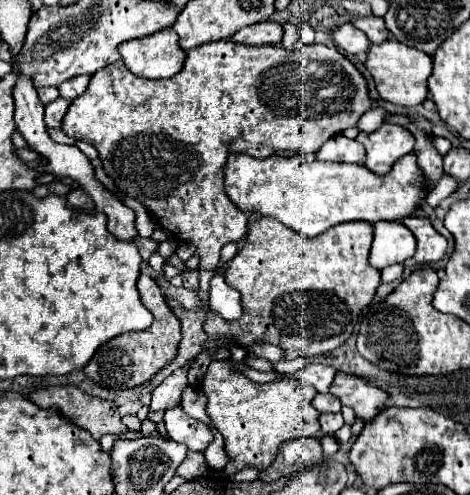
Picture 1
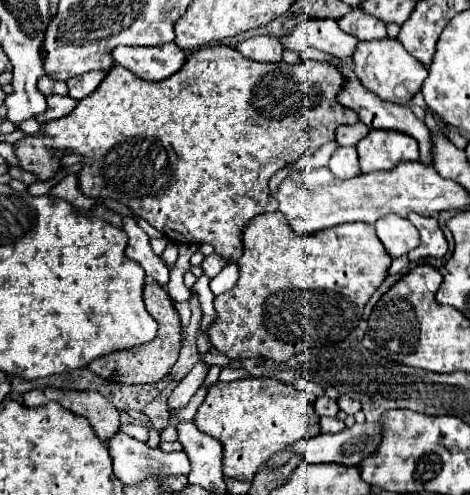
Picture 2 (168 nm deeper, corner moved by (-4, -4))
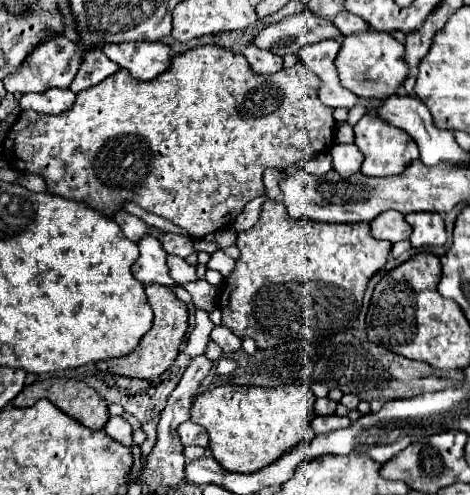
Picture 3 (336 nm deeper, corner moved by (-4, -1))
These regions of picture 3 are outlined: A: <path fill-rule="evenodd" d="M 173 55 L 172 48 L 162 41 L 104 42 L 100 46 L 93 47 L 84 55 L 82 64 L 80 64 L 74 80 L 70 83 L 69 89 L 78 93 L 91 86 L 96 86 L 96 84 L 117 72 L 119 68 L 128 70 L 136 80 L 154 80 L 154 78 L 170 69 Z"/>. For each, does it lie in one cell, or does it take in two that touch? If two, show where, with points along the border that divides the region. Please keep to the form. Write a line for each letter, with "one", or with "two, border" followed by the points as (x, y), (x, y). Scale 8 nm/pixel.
A: two, border (100, 46), (101, 51), (119, 67)

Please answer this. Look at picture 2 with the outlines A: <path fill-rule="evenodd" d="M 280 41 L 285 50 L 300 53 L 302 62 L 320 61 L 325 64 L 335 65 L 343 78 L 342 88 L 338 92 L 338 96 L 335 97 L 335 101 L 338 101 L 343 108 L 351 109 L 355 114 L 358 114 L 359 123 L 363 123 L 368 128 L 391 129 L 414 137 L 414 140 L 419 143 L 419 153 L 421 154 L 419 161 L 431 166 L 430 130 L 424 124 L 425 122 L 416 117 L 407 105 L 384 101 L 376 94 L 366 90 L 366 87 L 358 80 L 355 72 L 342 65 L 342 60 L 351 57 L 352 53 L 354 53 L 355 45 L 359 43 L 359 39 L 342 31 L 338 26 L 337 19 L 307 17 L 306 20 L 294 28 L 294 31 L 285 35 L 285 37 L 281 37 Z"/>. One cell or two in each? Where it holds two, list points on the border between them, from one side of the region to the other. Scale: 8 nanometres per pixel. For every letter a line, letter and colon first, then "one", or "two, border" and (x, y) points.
A: two, border (300, 53), (304, 49), (312, 47), (336, 56), (341, 60)

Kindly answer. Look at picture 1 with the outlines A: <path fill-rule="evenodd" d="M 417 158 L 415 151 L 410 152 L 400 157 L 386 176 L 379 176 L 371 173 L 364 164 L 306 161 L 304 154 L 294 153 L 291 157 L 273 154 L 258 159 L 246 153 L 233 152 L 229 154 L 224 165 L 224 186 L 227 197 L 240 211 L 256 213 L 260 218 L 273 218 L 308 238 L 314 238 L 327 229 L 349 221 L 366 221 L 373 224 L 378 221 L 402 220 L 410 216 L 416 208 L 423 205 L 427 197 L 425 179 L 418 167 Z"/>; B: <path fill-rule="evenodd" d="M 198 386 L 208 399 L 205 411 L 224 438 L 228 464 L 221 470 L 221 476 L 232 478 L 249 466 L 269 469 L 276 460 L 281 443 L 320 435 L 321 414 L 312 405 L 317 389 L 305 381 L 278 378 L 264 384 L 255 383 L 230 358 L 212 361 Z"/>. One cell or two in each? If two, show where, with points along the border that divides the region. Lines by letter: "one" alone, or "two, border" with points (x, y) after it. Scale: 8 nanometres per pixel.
A: one
B: one

